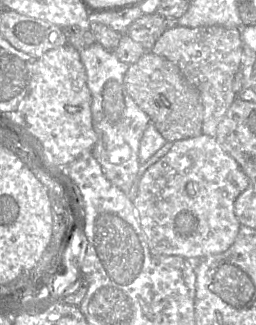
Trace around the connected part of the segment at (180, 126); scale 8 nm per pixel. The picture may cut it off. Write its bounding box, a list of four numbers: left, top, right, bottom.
[123,51,203,142]

